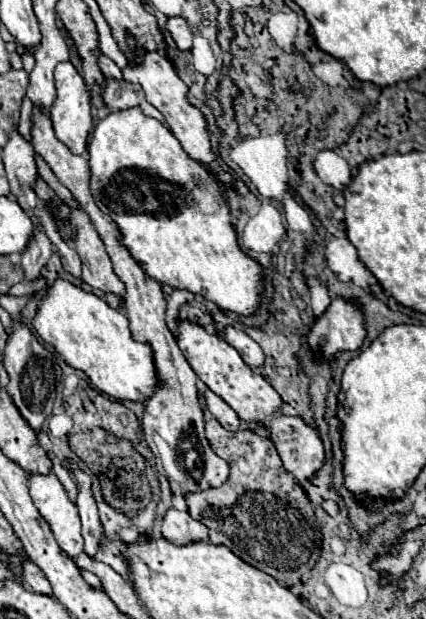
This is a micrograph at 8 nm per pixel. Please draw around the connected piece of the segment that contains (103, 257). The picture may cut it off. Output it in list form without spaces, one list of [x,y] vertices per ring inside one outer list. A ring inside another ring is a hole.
[[[71,209],[69,219],[71,219],[71,225],[77,229],[75,249],[83,263],[81,279],[91,287],[97,287],[105,293],[117,293],[123,297],[125,285],[115,275],[111,267],[111,259],[105,251],[105,245],[101,243],[101,237],[97,235],[89,215],[83,209]]]

